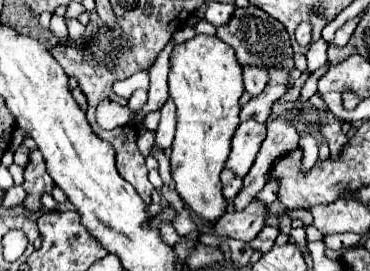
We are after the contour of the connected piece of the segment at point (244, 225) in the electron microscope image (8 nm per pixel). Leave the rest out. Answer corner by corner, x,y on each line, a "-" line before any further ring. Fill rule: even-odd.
253,200
243,212
225,212
213,226
211,226
211,234
213,236
231,236
243,242
251,242
263,228
263,220
265,220
267,208

